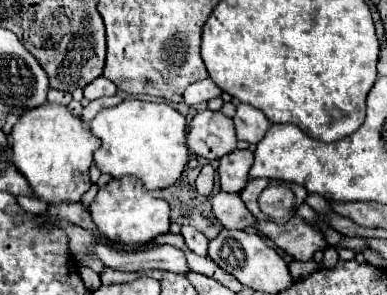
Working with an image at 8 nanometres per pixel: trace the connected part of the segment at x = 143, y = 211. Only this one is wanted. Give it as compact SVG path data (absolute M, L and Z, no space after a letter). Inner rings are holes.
M134 177L110 179L104 187L98 189L94 201L90 203L90 215L96 227L110 239L118 243L136 243L146 245L154 237L170 229L170 207L164 199L154 197L142 181Z

